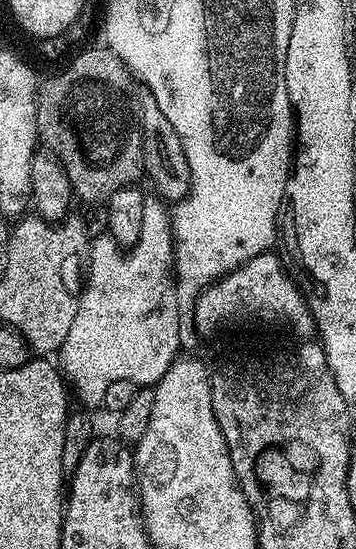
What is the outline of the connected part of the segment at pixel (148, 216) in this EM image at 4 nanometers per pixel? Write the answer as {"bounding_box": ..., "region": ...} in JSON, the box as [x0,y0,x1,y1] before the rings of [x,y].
{"bounding_box":[59,196,183,410],"region":[[[155,196],[146,197],[143,210],[142,229],[139,232],[139,238],[136,239],[132,247],[122,248],[114,242],[112,236],[106,234],[98,236],[90,241],[89,258],[87,261],[87,279],[84,281],[81,289],[81,301],[79,302],[79,310],[75,313],[75,323],[71,326],[71,331],[67,334],[67,338],[63,342],[59,353],[60,371],[63,373],[64,379],[67,381],[68,387],[82,400],[84,407],[93,410],[93,407],[104,405],[105,395],[107,394],[107,386],[111,386],[111,382],[131,382],[138,386],[156,386],[163,378],[163,374],[167,374],[167,370],[173,361],[178,359],[181,343],[179,342],[179,322],[183,315],[182,309],[177,307],[177,289],[175,287],[175,273],[173,271],[173,231],[172,221],[168,207]]]}

